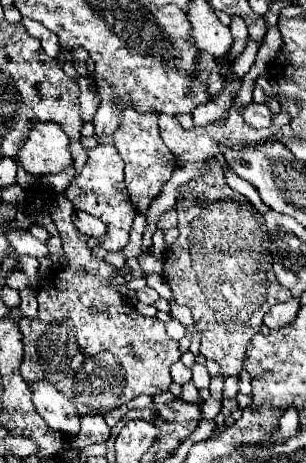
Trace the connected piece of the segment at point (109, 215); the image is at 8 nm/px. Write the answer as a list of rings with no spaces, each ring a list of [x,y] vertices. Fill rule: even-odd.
[[[98,145],[96,149],[88,151],[88,155],[88,163],[82,167],[72,185],[64,191],[64,195],[74,203],[76,211],[86,211],[98,217],[104,225],[108,225],[108,235],[102,241],[106,245],[100,247],[106,251],[120,251],[128,243],[128,231],[136,215],[130,197],[124,189],[124,161],[114,145]]]

